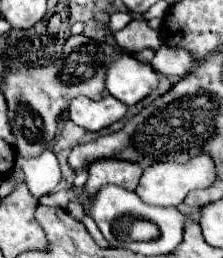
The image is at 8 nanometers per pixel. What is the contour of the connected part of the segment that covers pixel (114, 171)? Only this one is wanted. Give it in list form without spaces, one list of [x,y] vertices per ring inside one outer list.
[[[106,158],[106,160],[98,160],[98,162],[90,164],[88,174],[90,176],[88,176],[88,182],[82,192],[84,202],[92,200],[94,192],[98,192],[98,188],[102,188],[106,184],[116,184],[126,190],[134,190],[138,186],[140,176],[142,176],[142,168],[132,162]]]

